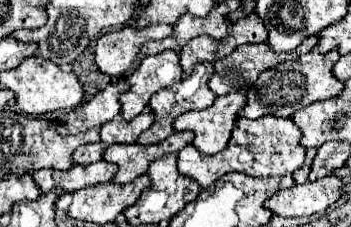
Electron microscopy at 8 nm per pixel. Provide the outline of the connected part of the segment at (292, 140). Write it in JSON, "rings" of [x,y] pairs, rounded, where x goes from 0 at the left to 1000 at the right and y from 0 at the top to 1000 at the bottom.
{"rings":[[[749,511],[732,529],[675,520],[658,617],[641,661],[607,687],[573,678],[550,634],[533,634],[510,687],[510,758],[544,775],[573,828],[595,828],[647,758],[692,758],[704,775],[812,775],[835,767],[869,714],[869,652],[852,634],[858,581],[829,520]]]}

